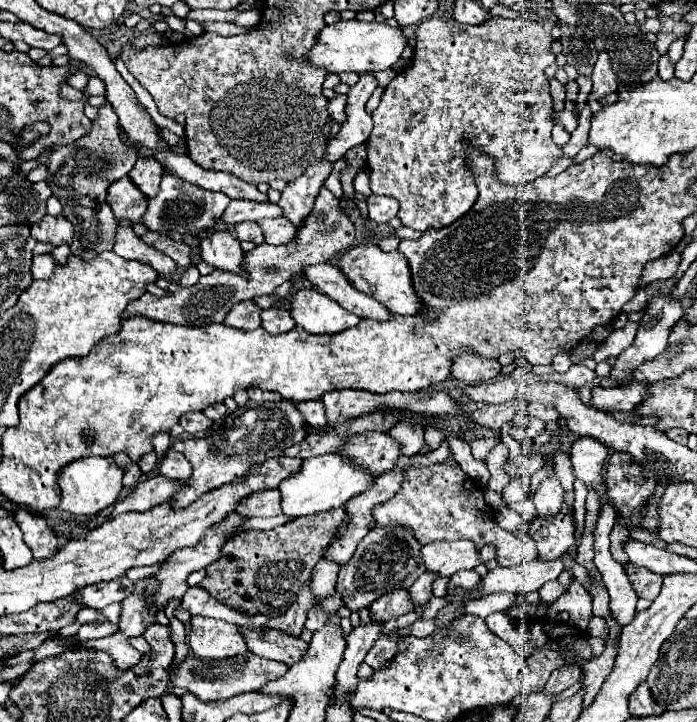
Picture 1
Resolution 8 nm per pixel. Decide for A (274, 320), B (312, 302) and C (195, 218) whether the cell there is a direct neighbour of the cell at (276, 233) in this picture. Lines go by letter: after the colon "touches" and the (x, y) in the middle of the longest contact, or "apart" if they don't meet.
A: apart
B: apart
C: apart

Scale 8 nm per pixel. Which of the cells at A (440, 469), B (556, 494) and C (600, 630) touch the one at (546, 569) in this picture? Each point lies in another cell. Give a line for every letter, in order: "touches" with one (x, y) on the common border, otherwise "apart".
A: touches (517, 564)
B: apart
C: apart

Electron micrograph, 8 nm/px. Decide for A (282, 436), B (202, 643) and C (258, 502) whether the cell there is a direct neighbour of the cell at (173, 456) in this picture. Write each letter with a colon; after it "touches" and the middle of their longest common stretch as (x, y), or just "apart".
A: touches (186, 459)
B: apart
C: apart

